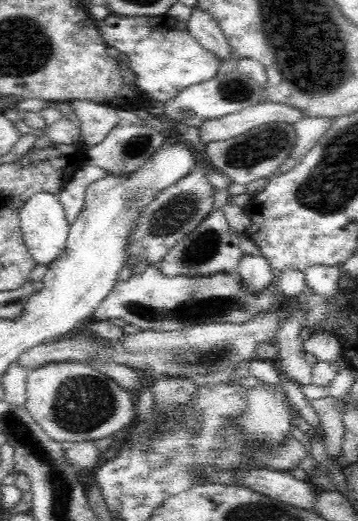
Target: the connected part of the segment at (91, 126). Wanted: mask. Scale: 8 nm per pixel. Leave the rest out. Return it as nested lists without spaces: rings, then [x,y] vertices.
[[[70,100],[69,103],[82,131],[78,143],[85,149],[104,141],[108,133],[119,125],[120,117],[112,106],[89,100]]]

